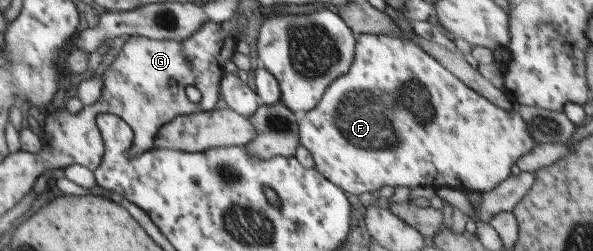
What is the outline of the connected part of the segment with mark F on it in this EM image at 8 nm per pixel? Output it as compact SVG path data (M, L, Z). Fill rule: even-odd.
M362 33L358 36L358 60L354 60L354 68L350 67L350 72L347 72L346 76L342 75L342 80L334 80L334 88L330 88L330 92L326 92L326 100L321 100L312 111L304 114L298 130L300 144L312 154L314 166L318 172L321 172L326 180L333 181L335 185L338 185L338 188L354 194L354 196L358 196L362 192L380 190L382 186L390 186L390 188L406 186L411 189L422 186L433 187L435 190L446 187L467 192L490 192L509 178L510 167L515 164L516 160L528 152L532 152L536 146L536 140L532 140L532 136L528 134L526 122L522 120L522 116L518 114L516 108L512 111L498 108L496 104L492 104L487 98L468 88L467 84L460 82L454 74L448 72L444 66L440 66L430 54L426 54L410 38L402 40L402 38L385 34Z

